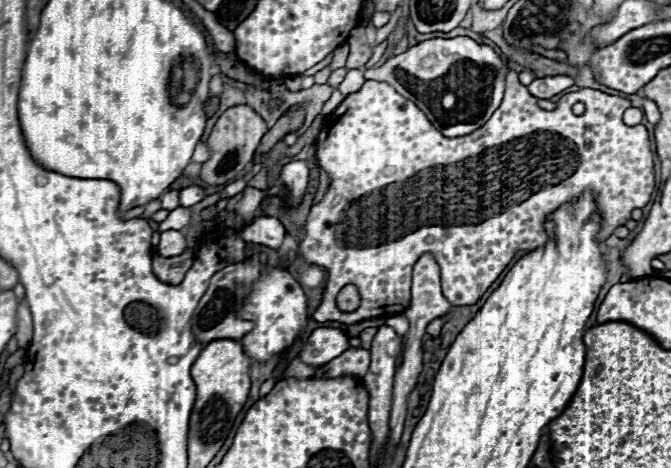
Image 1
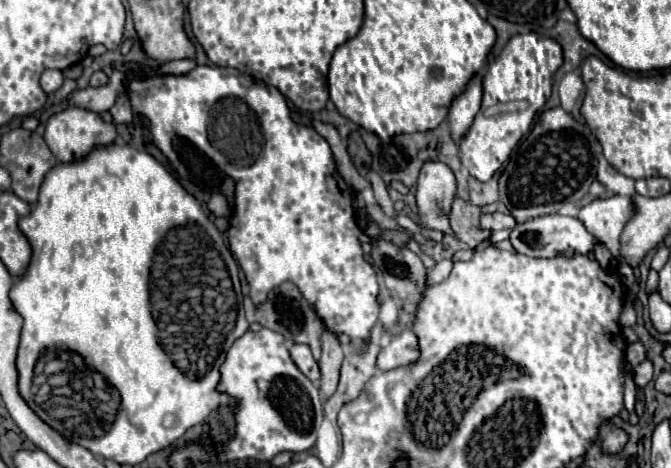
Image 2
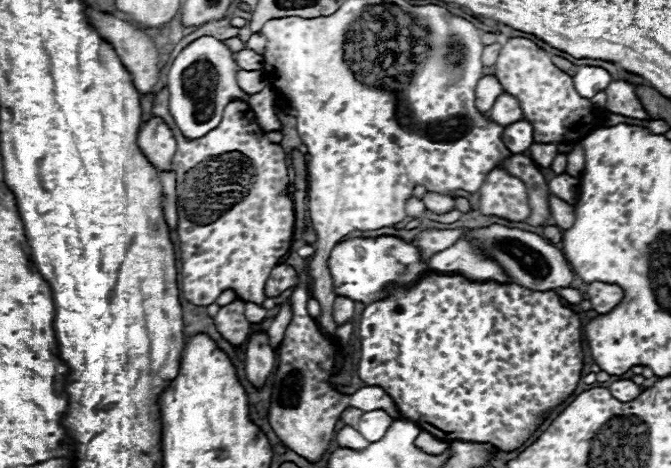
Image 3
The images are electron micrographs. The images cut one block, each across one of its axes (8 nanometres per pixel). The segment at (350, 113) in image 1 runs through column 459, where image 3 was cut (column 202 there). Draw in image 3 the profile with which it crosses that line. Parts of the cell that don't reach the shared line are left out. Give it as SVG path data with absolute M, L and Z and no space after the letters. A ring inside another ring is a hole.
M160 90L154 98L154 114L160 116L170 128L172 128L172 134L176 138L176 154L174 154L174 160L172 160L172 170L176 172L176 194L178 194L178 236L180 236L180 250L182 250L182 294L188 302L196 304L196 306L208 306L216 300L216 296L220 296L224 290L234 290L236 296L240 300L246 300L246 302L254 302L258 306L262 306L262 302L266 300L264 296L264 282L268 280L270 276L270 270L280 262L280 258L290 250L290 242L292 242L292 230L294 230L294 206L292 206L292 200L288 196L288 170L286 170L286 154L282 150L280 144L272 144L266 136L264 136L264 130L258 126L256 118L254 118L254 112L252 108L248 106L248 102L244 100L232 100L226 110L224 110L224 116L222 116L222 124L218 128L214 128L214 132L208 132L206 136L198 138L198 140L186 140L178 126L174 124L174 118L170 116L170 110L168 110L168 90Z

